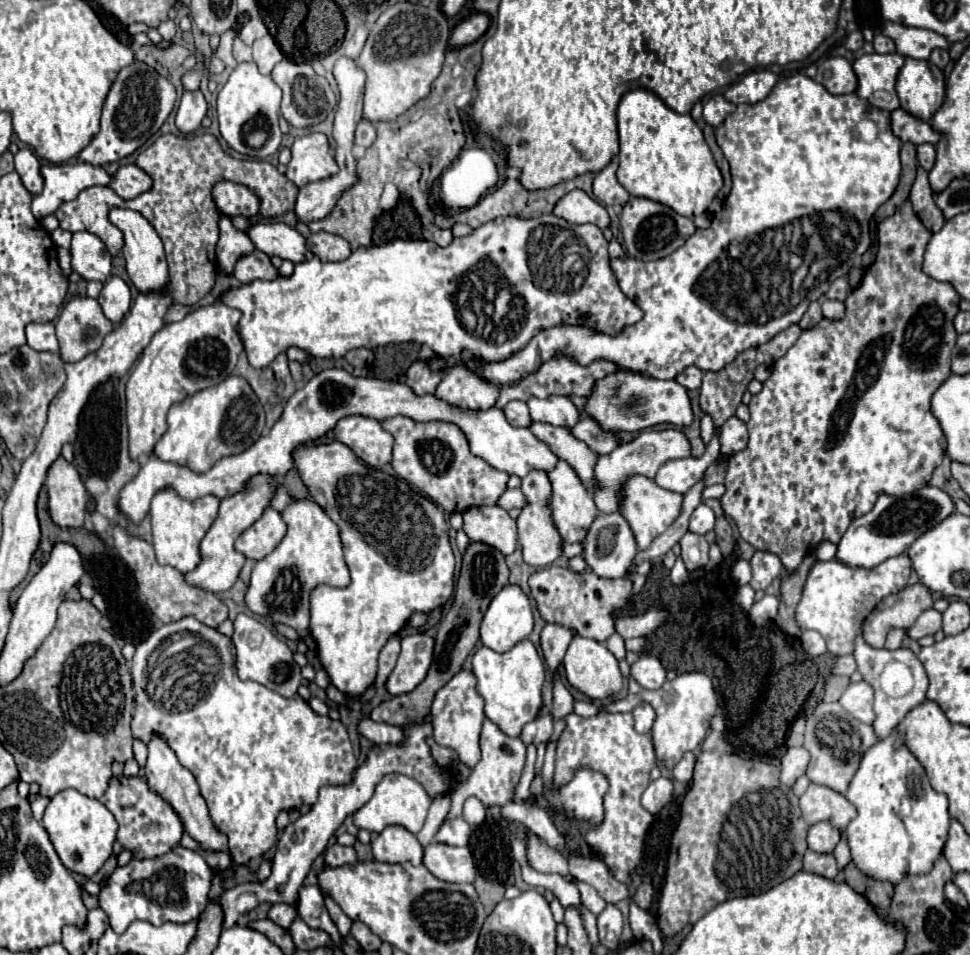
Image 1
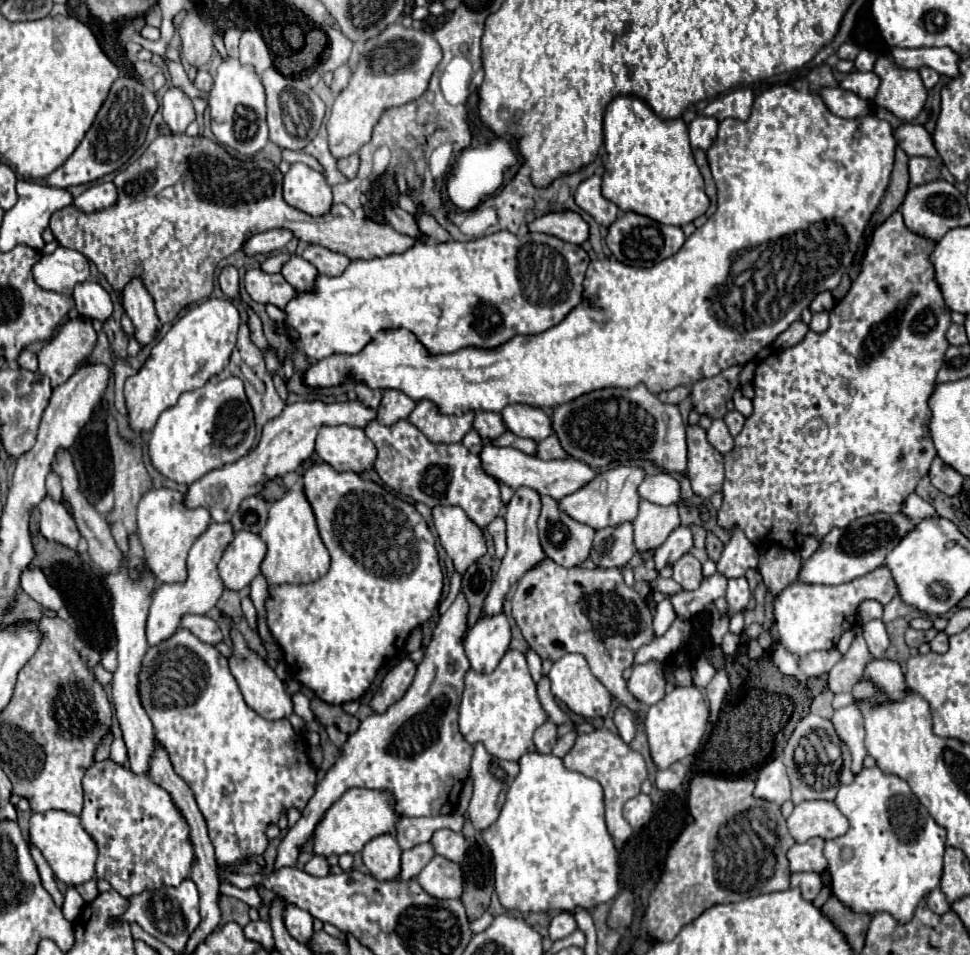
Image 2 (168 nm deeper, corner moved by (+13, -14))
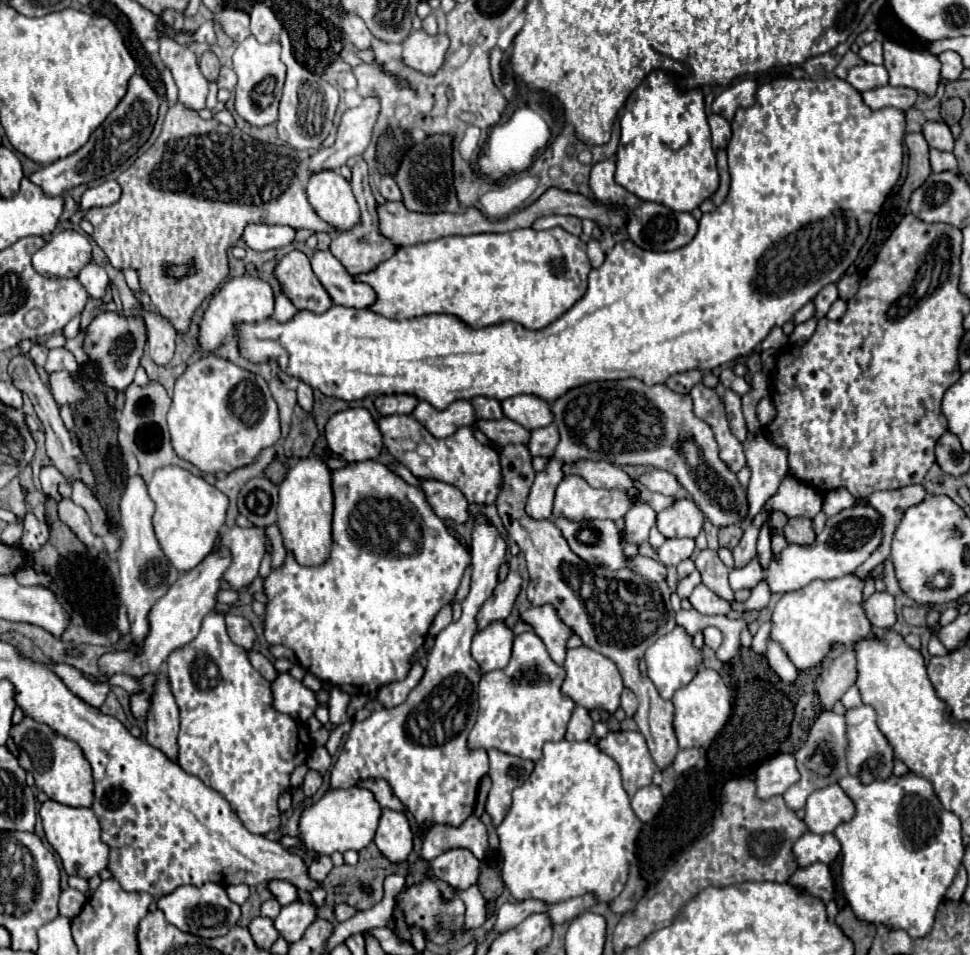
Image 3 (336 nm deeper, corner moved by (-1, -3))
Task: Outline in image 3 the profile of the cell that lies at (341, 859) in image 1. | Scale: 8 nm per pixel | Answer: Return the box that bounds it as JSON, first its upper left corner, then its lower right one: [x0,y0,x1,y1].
[310,856,332,880]

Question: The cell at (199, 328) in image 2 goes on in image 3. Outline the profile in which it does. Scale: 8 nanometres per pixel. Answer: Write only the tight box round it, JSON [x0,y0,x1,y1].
[196,276,274,354]

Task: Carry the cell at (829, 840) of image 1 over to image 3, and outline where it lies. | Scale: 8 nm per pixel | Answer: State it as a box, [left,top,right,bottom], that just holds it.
[796,832,840,866]

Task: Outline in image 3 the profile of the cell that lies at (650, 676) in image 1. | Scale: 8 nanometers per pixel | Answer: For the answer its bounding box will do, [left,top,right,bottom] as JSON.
[646,626,702,700]

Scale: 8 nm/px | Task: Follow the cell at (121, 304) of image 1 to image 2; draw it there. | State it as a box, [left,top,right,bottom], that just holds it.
[72,281,112,321]

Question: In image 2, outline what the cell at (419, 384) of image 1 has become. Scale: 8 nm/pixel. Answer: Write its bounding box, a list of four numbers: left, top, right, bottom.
[376,391,416,425]

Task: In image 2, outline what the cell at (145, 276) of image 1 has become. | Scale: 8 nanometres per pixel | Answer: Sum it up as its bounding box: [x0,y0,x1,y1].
[122,279,162,347]

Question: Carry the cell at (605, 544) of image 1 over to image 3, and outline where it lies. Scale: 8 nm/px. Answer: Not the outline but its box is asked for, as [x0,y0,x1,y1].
[620,504,656,546]

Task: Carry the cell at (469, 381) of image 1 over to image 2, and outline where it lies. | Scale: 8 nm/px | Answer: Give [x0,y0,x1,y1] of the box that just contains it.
[408,401,474,443]

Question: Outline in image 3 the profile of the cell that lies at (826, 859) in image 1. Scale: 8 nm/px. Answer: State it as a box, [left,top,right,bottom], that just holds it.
[790,864,834,902]

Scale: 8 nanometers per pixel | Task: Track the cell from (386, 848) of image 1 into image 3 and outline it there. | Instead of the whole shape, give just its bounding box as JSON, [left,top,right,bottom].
[374,810,414,864]

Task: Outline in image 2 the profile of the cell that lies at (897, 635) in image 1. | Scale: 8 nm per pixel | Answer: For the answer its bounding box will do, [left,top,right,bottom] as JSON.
[862,621,890,659]

